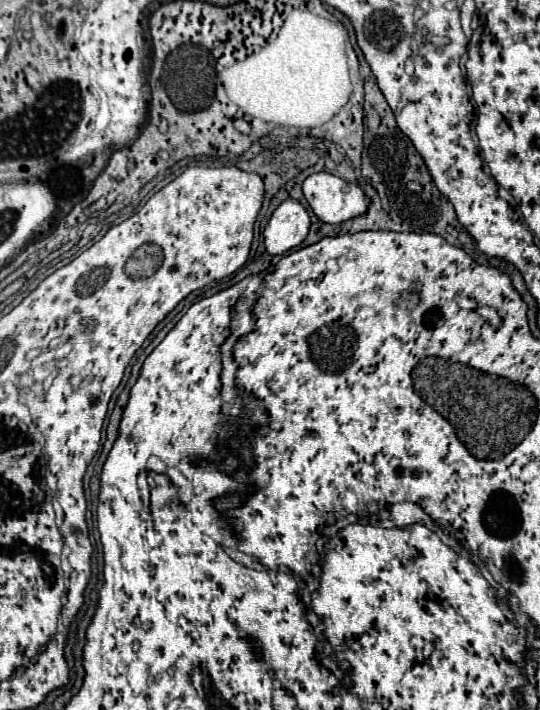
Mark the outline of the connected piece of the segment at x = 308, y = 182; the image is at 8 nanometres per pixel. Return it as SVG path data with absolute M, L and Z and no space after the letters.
M312 174L304 180L302 188L312 212L320 222L342 224L368 212L368 196L364 190L360 190L358 184L346 182L334 174Z

